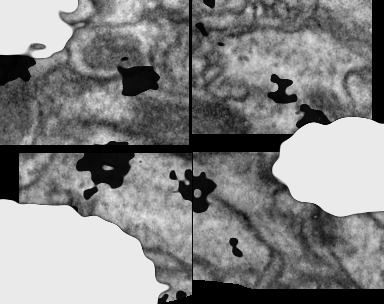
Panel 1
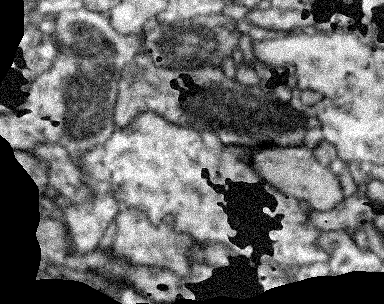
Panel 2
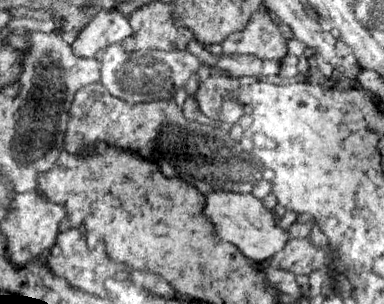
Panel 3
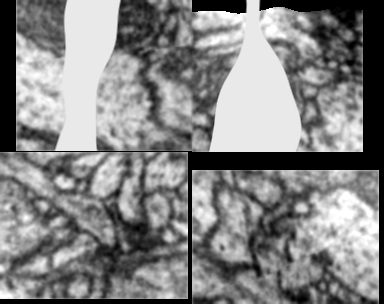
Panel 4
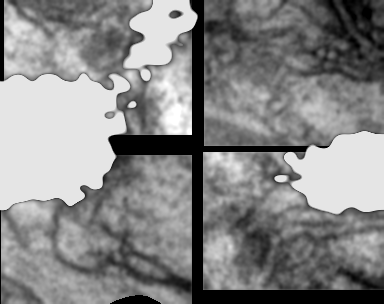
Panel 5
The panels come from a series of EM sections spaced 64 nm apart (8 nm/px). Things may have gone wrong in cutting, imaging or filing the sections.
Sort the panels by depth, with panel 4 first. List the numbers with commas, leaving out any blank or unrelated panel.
4, 5, 1, 3, 2

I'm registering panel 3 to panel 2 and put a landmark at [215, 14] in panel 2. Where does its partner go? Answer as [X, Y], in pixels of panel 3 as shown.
[175, 50]

